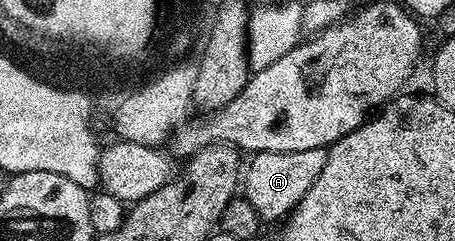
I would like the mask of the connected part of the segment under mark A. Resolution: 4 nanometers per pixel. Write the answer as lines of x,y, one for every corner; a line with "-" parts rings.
326,149
295,150
294,152
259,152
248,161
243,172
243,195
255,206
262,221
288,217
297,203
315,186
315,180
323,174

